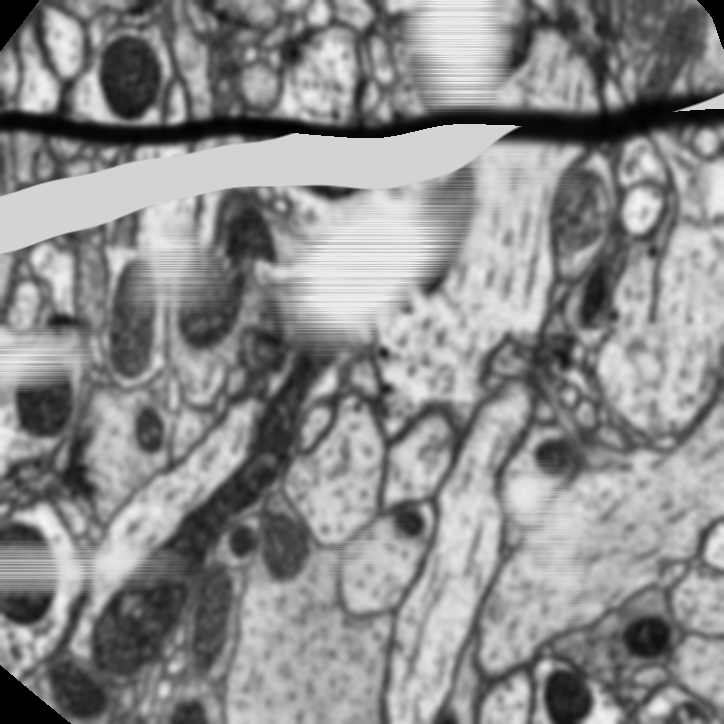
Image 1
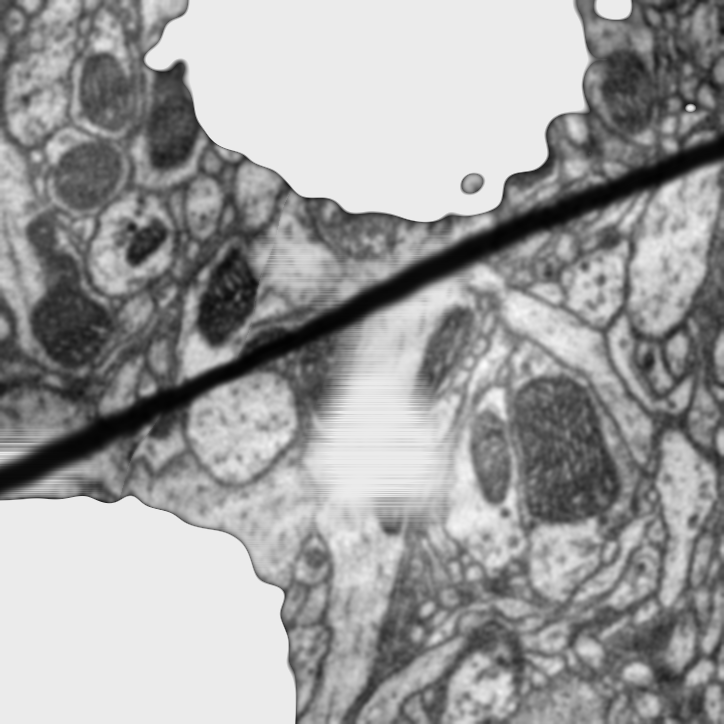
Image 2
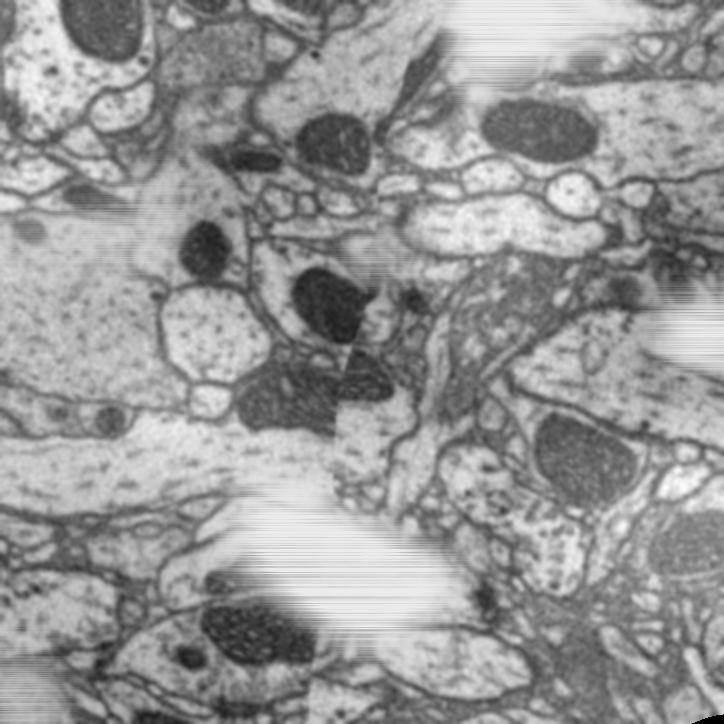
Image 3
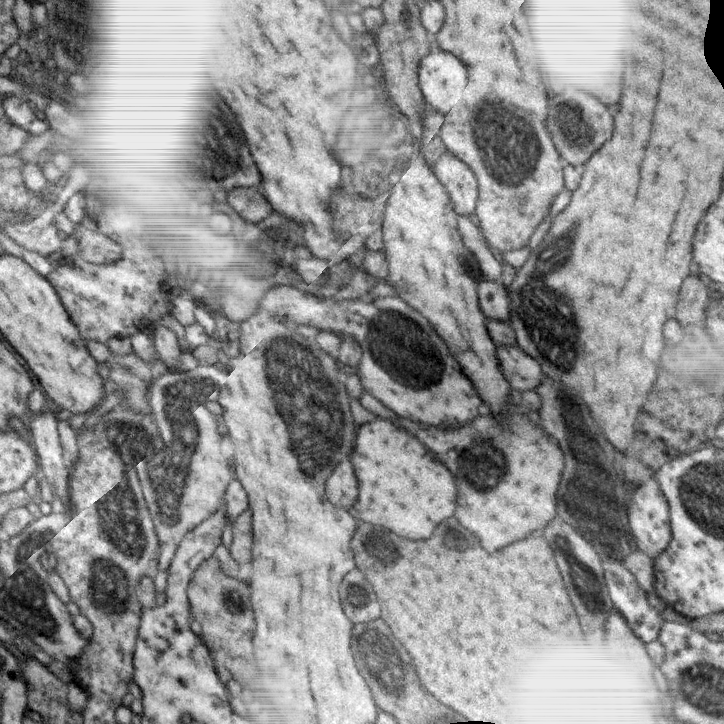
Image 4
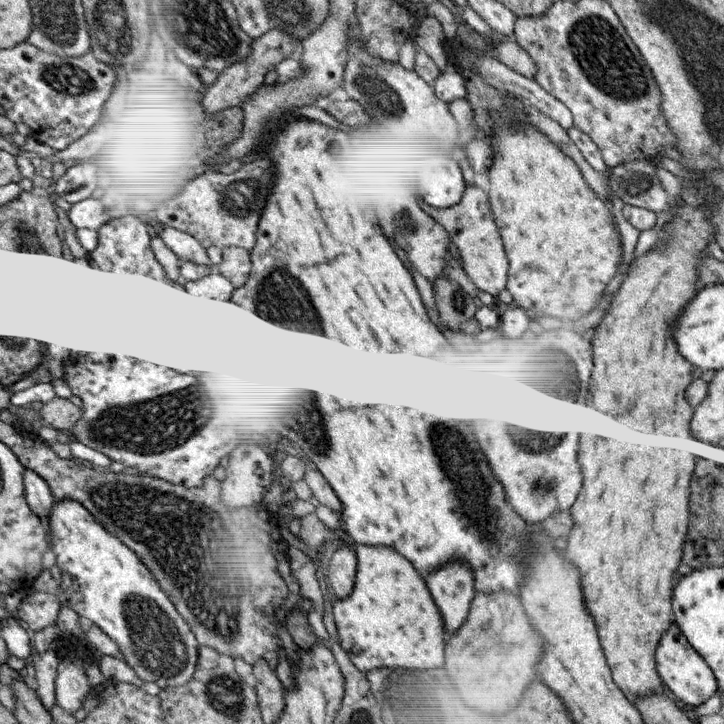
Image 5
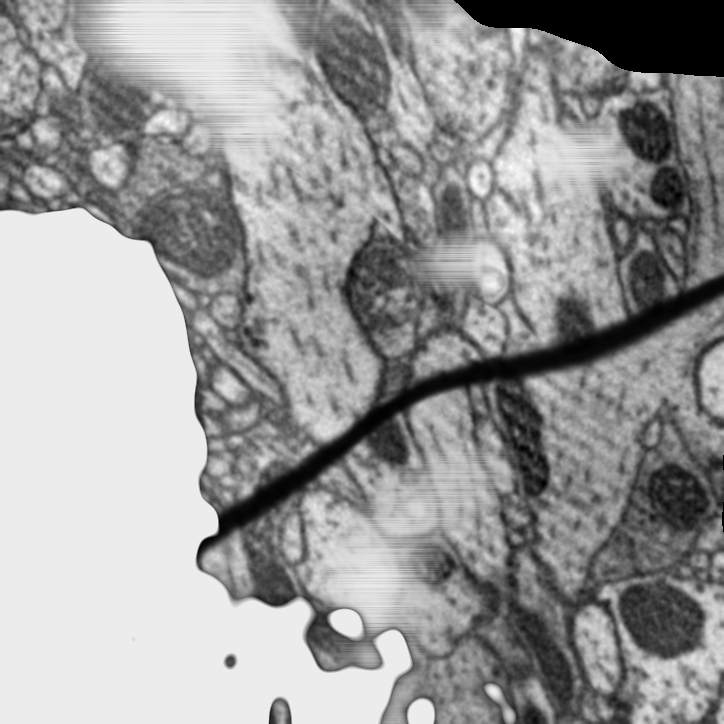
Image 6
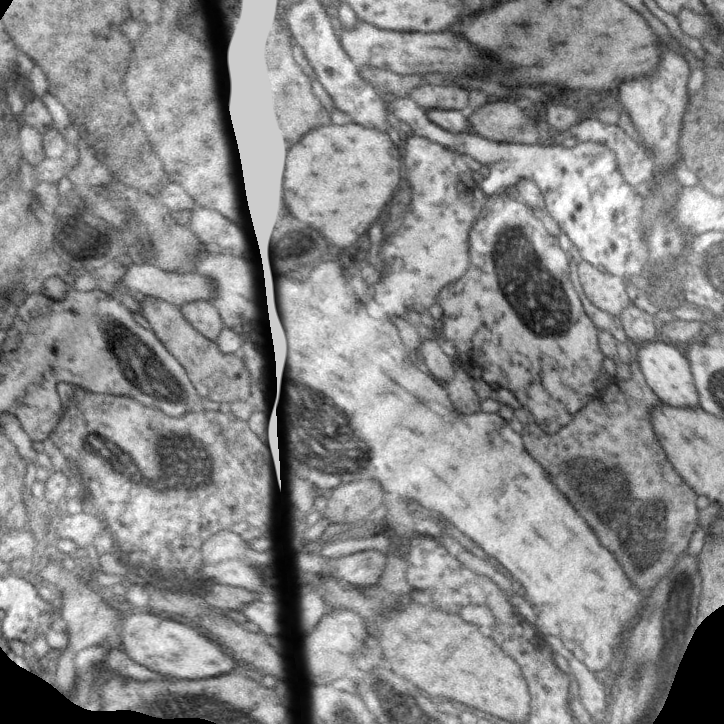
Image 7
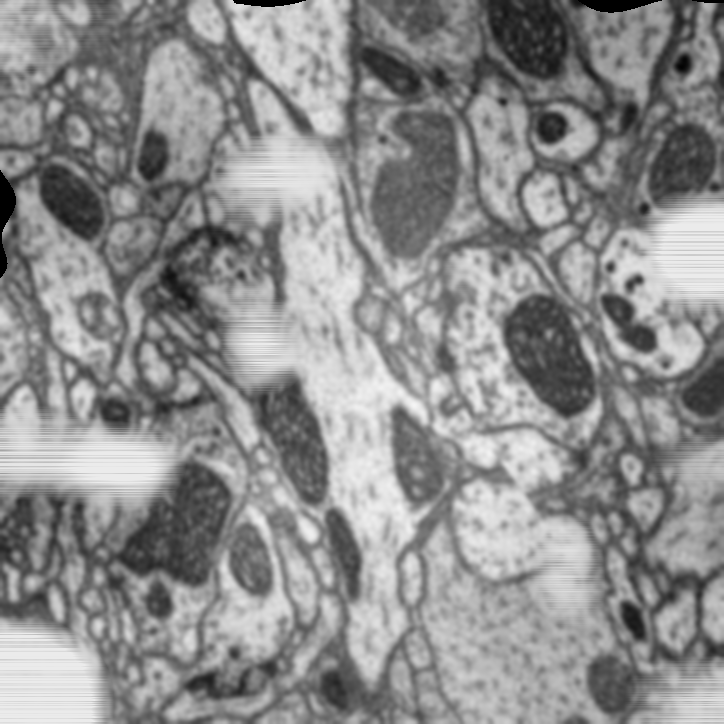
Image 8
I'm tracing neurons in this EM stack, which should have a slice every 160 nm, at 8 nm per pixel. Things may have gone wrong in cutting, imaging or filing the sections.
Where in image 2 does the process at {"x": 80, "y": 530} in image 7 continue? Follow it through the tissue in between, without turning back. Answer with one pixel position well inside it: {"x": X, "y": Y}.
{"x": 569, "y": 340}

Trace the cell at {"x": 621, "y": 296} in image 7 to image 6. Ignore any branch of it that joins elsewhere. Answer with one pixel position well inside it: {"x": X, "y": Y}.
{"x": 484, "y": 324}

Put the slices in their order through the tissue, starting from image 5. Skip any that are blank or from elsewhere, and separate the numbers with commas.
5, 1, 6, 4, 3, 2, 8, 7

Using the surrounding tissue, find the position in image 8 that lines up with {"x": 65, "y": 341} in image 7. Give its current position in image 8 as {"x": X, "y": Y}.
{"x": 238, "y": 661}

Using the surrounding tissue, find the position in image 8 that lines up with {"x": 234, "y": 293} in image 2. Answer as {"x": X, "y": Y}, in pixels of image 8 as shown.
{"x": 544, "y": 358}

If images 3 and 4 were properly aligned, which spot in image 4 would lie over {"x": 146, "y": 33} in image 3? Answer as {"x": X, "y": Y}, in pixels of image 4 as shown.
{"x": 715, "y": 464}

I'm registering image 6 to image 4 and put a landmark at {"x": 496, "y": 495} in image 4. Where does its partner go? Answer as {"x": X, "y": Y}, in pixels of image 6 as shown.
{"x": 453, "y": 591}

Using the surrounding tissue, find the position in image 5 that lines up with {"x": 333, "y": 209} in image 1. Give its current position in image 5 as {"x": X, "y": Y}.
{"x": 196, "y": 437}

